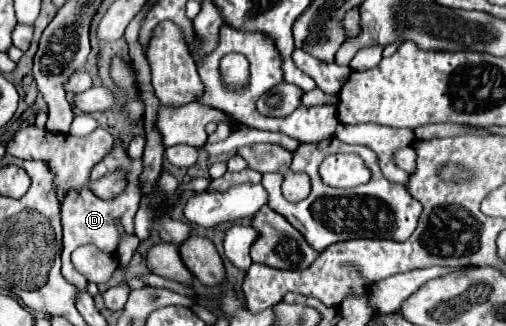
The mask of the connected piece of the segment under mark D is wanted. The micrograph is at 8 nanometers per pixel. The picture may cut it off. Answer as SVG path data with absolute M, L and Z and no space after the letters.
M115 144L113 150L107 154L105 160L101 160L101 164L97 164L91 172L91 182L103 178L105 174L109 174L111 170L125 170L125 180L127 180L127 186L125 190L117 196L117 198L109 198L109 200L103 200L99 196L95 196L89 188L83 188L79 192L67 192L61 200L61 222L63 222L63 276L67 278L67 282L75 284L77 288L85 290L87 286L87 280L85 276L81 276L73 262L71 262L71 252L83 244L95 244L99 246L103 252L109 252L113 254L117 244L119 244L119 234L117 234L117 220L123 224L125 232L133 232L133 216L135 212L139 210L139 202L141 202L141 196L139 196L139 174L141 174L141 160L137 162L131 162L127 152L123 150L121 144Z

